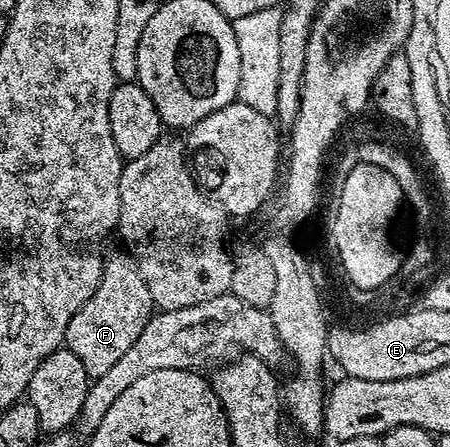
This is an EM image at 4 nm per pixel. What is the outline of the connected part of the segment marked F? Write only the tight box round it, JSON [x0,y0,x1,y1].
[64,254,155,380]

